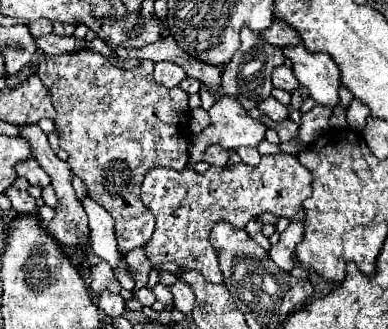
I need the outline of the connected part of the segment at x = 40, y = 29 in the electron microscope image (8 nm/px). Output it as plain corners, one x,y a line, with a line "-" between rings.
34,20
28,24
28,28
34,38
40,38
40,36
46,36
52,32
52,22
50,20

